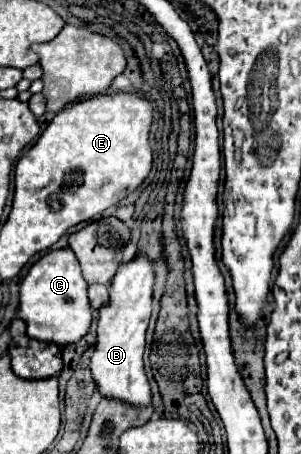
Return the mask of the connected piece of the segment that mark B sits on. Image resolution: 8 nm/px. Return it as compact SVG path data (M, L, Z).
M148 254L134 256L130 262L122 264L110 286L110 302L100 308L98 322L98 342L96 352L90 362L92 376L102 396L132 402L134 406L150 404L150 382L144 372L144 348L146 348L146 328L152 316L152 296L154 296L154 260Z

